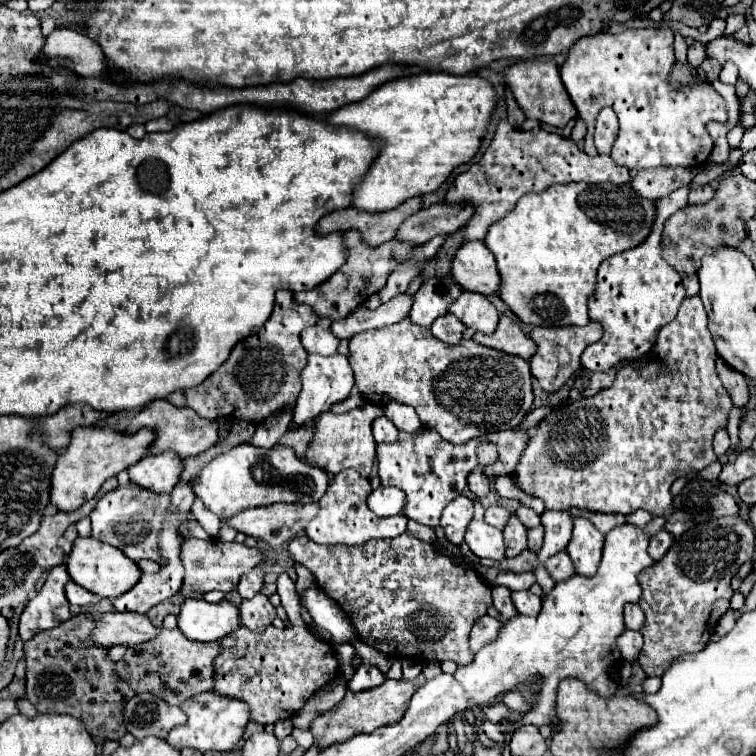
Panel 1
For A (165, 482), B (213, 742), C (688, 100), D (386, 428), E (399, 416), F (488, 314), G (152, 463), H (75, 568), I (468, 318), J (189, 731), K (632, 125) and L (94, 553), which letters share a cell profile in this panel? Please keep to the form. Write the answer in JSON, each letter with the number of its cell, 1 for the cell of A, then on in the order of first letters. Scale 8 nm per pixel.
{"A":1,"B":2,"C":3,"D":4,"E":5,"F":6,"G":1,"H":7,"I":6,"J":2,"K":3,"L":7}

